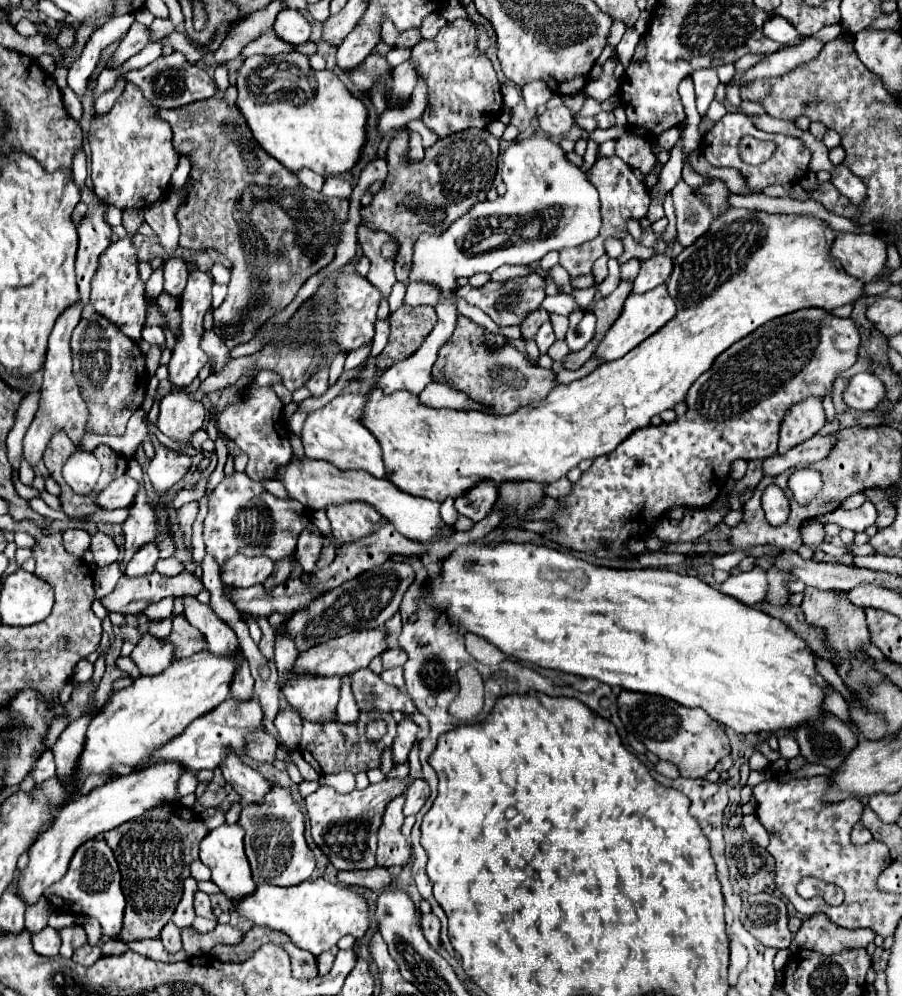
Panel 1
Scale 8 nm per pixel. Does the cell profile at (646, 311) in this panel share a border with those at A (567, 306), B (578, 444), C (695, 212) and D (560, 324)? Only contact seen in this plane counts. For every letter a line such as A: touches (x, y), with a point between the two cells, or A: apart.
A: apart
B: touches (653, 332)
C: apart
D: apart

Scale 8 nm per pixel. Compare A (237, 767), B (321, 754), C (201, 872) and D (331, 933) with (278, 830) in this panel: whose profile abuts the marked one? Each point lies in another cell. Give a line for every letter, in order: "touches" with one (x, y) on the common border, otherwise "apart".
A: touches (262, 801)
B: apart
C: apart
D: touches (284, 886)

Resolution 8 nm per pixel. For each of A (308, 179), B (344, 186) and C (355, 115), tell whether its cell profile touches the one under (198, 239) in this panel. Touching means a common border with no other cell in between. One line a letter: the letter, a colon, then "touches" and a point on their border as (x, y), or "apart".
A: touches (304, 185)
B: touches (334, 196)
C: touches (258, 143)

